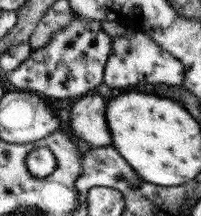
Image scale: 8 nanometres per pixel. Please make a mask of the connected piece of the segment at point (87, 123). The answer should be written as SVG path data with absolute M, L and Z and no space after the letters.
M103 95L81 96L69 114L69 133L83 147L111 146L111 130L105 119L107 98Z

